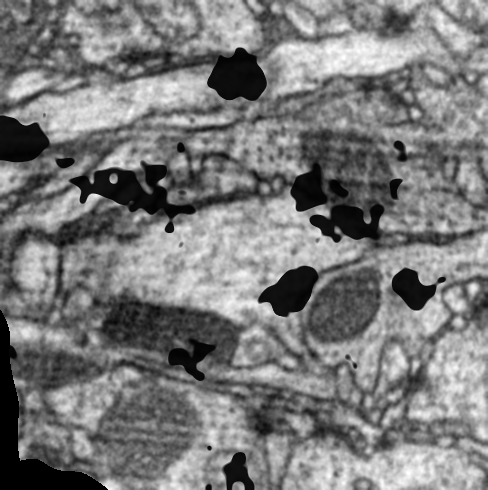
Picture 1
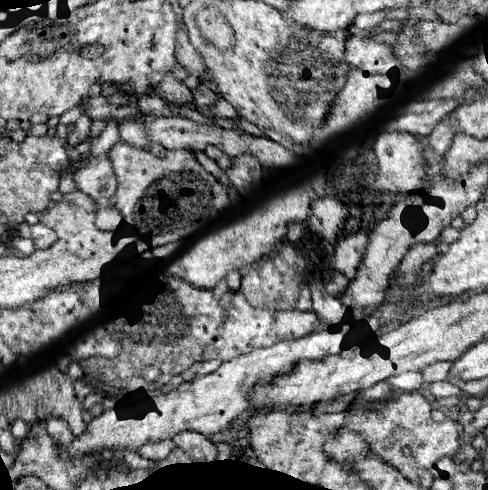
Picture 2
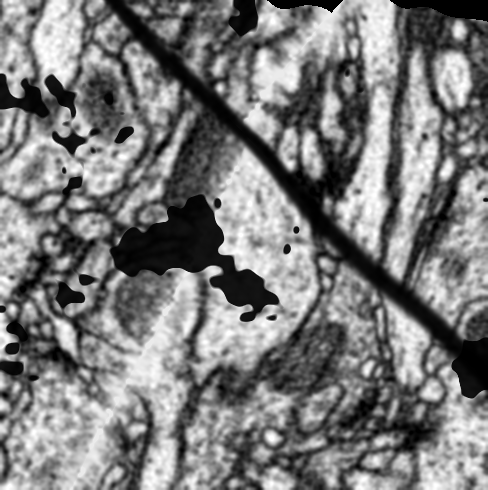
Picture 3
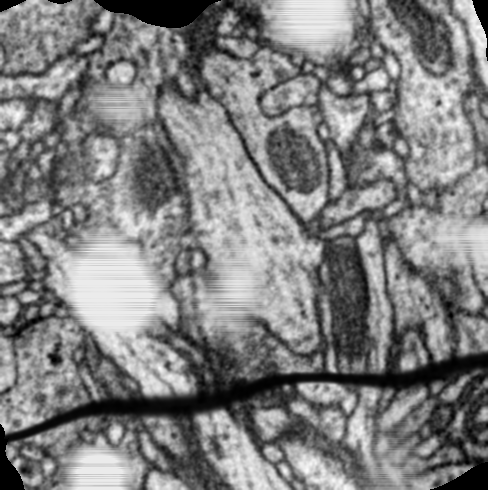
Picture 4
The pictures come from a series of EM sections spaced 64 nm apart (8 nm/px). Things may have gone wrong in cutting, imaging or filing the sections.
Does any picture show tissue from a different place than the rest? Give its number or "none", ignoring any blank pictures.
none

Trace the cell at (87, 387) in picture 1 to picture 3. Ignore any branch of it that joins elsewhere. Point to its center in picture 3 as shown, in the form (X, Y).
(158, 94)

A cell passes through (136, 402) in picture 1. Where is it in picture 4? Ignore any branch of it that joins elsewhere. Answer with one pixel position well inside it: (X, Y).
(429, 240)

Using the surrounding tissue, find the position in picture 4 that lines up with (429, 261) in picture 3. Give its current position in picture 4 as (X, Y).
(77, 385)

